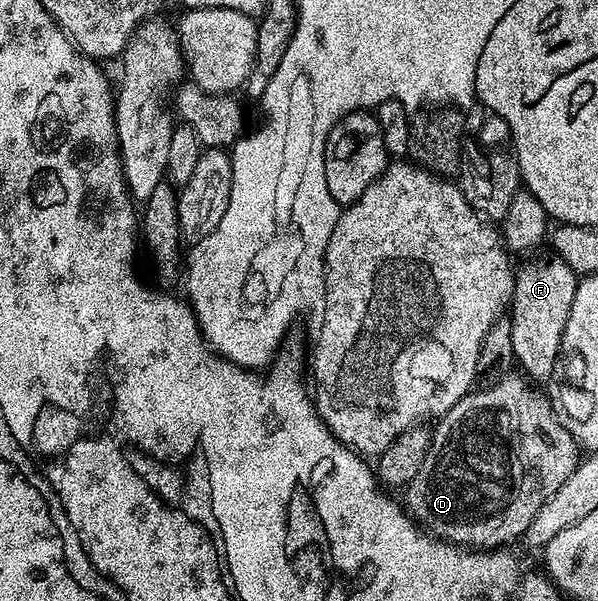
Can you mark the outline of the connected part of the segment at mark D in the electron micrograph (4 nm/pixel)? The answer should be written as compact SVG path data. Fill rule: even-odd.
M500 375L498 377L500 380L496 384L491 384L488 388L481 389L480 392L478 390L468 392L441 417L438 423L434 425L431 433L429 454L425 454L425 462L421 462L421 470L417 470L417 478L413 478L405 489L405 495L407 495L407 500L405 499L406 511L431 535L446 540L449 544L458 544L460 548L494 550L510 545L510 540L515 540L518 536L520 539L526 533L529 522L533 522L537 510L541 510L541 506L545 506L545 502L549 502L549 498L553 498L553 493L559 489L561 482L565 482L565 478L569 478L569 474L573 474L573 470L578 466L581 459L579 443L574 440L573 435L568 430L565 430L564 426L561 426L558 418L554 416L550 399L544 394L542 396L535 389L538 387L526 375L511 375Z

